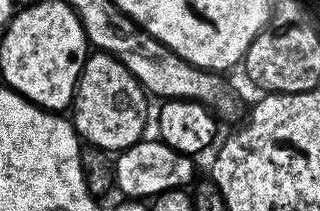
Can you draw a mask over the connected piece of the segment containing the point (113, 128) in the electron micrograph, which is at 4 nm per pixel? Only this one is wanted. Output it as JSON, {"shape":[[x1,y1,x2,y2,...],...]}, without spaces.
{"shape":[[92,51,84,59,84,66,80,72,80,78,76,84,76,96,72,98,70,106,70,120,73,129,87,144,96,145,105,149,109,155,116,155,121,150,130,148,145,136,144,128,150,125,150,109,148,113,148,101,144,89,140,86,140,80,130,70,107,51]]}

